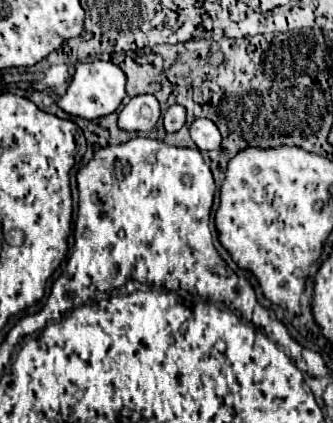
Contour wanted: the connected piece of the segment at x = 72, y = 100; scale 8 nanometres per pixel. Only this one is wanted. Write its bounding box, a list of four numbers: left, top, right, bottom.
[59,61,127,119]

